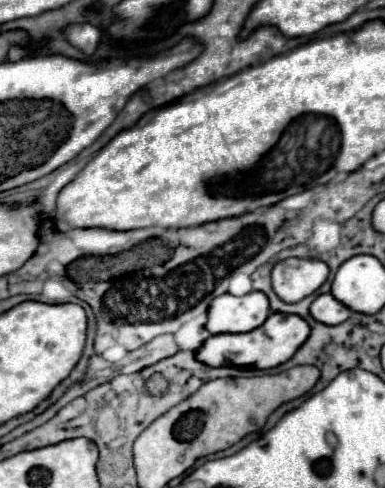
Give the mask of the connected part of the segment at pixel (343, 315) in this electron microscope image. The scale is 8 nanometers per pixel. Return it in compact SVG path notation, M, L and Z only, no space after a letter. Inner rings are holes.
M320 294L310 306L310 314L318 322L334 326L334 324L340 324L340 322L348 320L352 310L348 306L344 306L342 302L338 302L332 294Z

